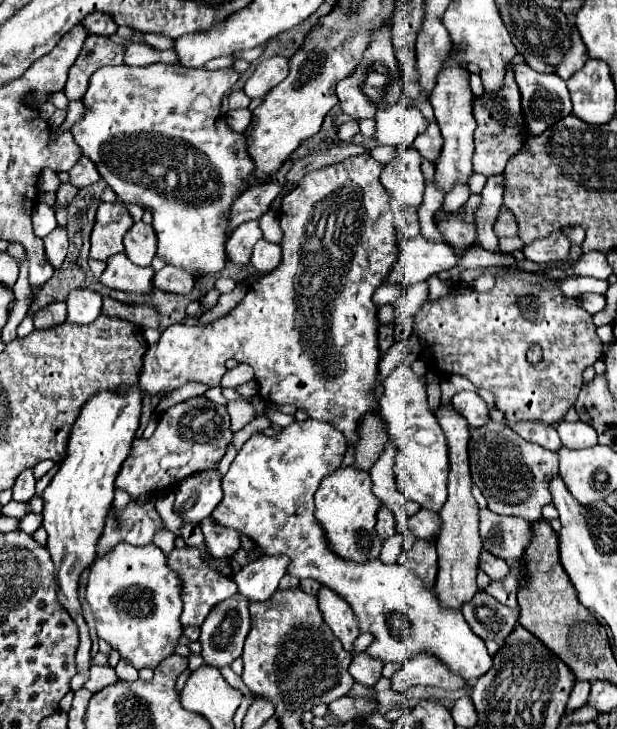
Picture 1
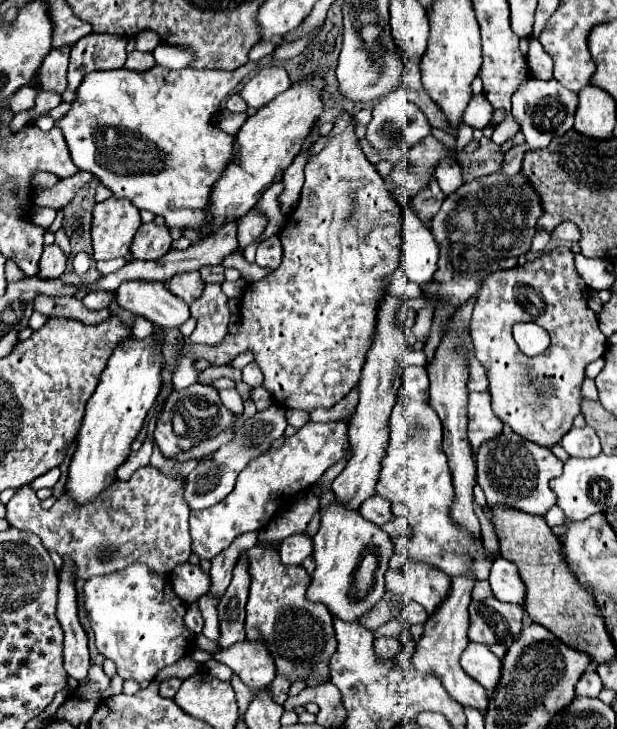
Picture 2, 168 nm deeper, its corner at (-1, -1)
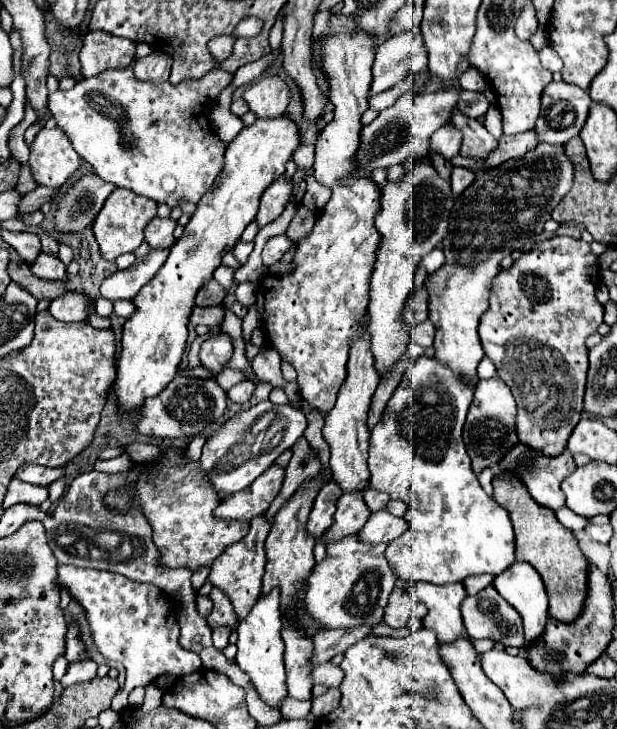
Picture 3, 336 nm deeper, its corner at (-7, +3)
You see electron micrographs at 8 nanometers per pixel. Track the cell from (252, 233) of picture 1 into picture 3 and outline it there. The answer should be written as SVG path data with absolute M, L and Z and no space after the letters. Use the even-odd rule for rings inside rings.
M282 176L274 184L270 184L268 190L260 198L260 210L256 214L258 228L262 228L262 226L270 224L272 220L276 220L282 214L282 210L284 210L290 196L292 196L292 184L286 176Z

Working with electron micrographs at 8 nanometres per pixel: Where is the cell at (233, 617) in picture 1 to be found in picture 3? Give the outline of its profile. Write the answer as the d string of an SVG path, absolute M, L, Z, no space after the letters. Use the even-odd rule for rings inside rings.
M264 516L254 518L254 520L250 522L248 534L246 534L240 542L230 544L230 546L220 554L220 558L214 560L214 564L210 566L212 572L210 572L208 580L210 580L214 586L222 588L222 590L228 594L228 598L230 598L230 602L232 602L232 606L234 606L234 612L236 612L236 618L238 618L238 620L246 618L246 614L252 610L254 602L256 602L258 596L260 596L260 586L262 586L262 576L264 576L264 566L266 566L264 540L266 540L268 532L270 532L270 524L266 522L266 518L264 518Z

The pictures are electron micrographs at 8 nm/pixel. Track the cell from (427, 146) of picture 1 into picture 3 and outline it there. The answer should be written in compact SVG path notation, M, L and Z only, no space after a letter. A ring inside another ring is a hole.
M452 168L452 178L450 178L450 184L452 184L452 192L454 194L460 194L464 192L472 182L474 182L476 174L472 170L466 170L466 168Z

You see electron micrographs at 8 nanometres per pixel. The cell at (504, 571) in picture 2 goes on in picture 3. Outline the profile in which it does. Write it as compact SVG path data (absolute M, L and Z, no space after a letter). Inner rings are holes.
M514 562L494 578L494 588L520 612L526 646L532 644L542 634L548 620L548 596L538 572L526 562Z

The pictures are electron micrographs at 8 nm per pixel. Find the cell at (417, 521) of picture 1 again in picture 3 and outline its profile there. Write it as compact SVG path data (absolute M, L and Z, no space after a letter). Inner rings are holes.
M374 512L370 514L370 520L366 522L366 526L362 528L362 532L358 534L360 540L370 542L370 544L378 544L378 542L392 542L394 538L398 538L402 532L406 530L406 520L392 516L388 512Z

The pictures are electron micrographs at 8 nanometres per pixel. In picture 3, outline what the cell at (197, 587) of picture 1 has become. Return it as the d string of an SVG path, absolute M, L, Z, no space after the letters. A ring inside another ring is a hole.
M216 626L212 630L212 642L218 650L222 650L226 644L228 644L228 636L232 632L232 626Z

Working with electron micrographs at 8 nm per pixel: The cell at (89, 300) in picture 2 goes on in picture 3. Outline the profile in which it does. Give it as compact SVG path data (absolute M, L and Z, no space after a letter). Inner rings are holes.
M150 250L144 258L136 260L130 268L118 270L108 276L100 286L100 296L108 300L132 300L166 262L168 250Z

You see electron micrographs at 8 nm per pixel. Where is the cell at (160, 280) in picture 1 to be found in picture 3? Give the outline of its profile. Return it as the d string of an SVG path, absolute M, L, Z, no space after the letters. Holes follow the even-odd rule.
M210 280L196 294L196 306L220 306L222 300L224 300L224 288L216 280Z

